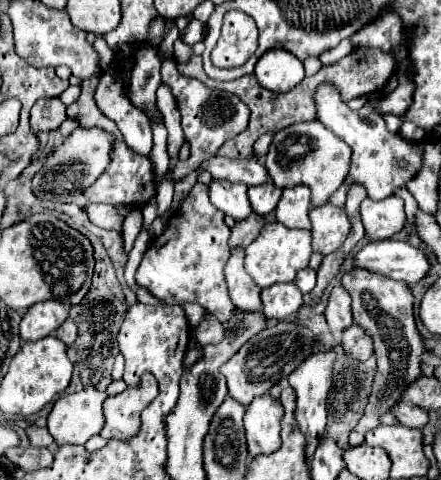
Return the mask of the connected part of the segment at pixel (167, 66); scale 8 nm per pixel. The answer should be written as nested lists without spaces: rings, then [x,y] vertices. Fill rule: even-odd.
[[[165,60],[161,64],[161,80],[173,90],[173,96],[177,98],[177,108],[181,112],[181,126],[185,132],[185,140],[191,144],[189,158],[185,162],[177,162],[175,166],[167,170],[167,178],[171,182],[177,182],[189,172],[197,170],[203,160],[211,158],[225,140],[237,136],[239,132],[247,128],[249,108],[247,104],[241,104],[241,100],[229,92],[207,88],[203,82],[179,74],[175,60]]]

